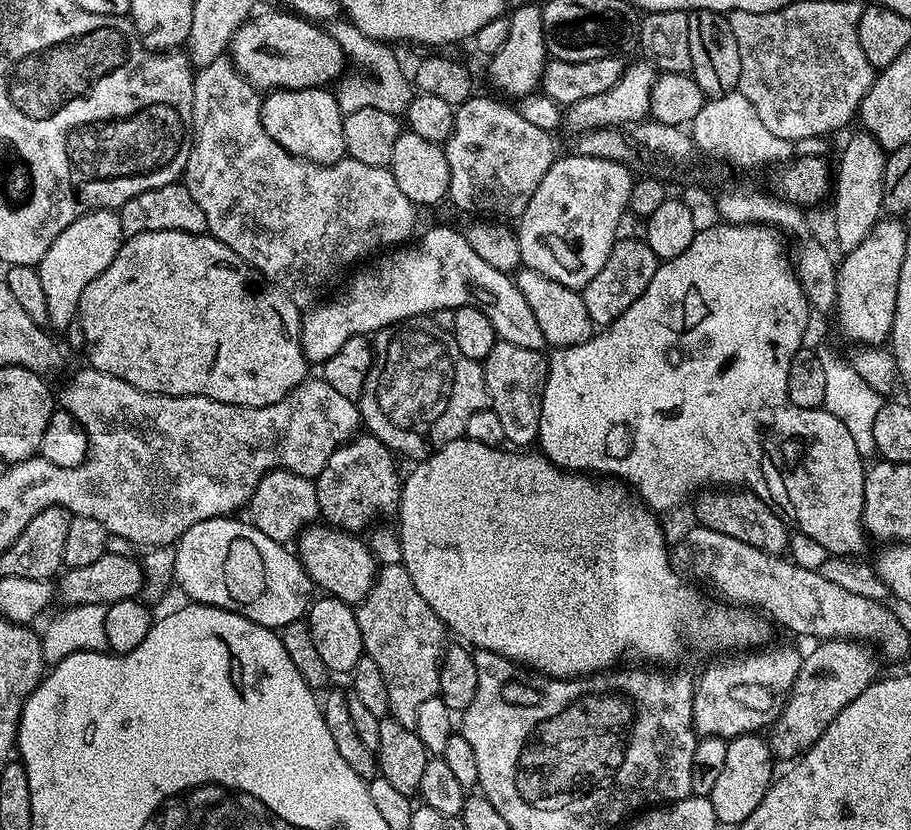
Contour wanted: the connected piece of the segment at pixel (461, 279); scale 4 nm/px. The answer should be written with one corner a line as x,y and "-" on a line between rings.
432,228
418,236
403,246
385,251
376,258
381,260
371,261
373,264
369,268
361,267
361,272
345,292
338,293
333,300
317,303
301,319
300,341
309,362
329,360
342,350
346,338
368,336
391,324
400,324
415,316
427,317
443,308
477,308
490,318
490,326
494,326
500,340
514,346
526,346
535,352
545,347
546,341
534,318
534,310
530,310
530,302
526,302
515,279
484,262
467,244
463,231

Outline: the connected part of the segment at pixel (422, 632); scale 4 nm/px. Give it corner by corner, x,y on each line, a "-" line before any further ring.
403,562
388,564
376,573
370,594
356,608
358,630
362,630
365,656
374,658
386,682
388,716
414,728
422,702
439,693
440,661
446,647
443,622
430,610
426,598
418,594

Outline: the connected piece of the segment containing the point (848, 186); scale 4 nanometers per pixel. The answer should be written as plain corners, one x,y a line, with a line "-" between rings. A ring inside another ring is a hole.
857,131
857,136
848,140
848,145
840,152
840,165
834,168
834,199
832,204
832,224
836,227
836,244
841,253
848,253
870,234
870,230
884,212
884,195
882,182
884,181
885,149
867,132

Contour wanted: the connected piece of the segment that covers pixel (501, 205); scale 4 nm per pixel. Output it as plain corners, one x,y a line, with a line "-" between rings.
475,104
456,108
454,130
443,145
450,162
447,199
464,212
481,212
484,218
518,218
526,210
538,182
558,158
553,133
526,122
520,111
508,104

